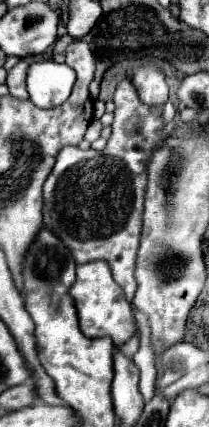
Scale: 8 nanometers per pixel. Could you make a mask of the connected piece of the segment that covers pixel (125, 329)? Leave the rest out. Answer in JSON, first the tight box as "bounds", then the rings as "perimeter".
{"bounds":[70,261,136,347],"perimeter":[[[106,261],[78,265],[78,279],[70,289],[70,295],[76,301],[80,329],[86,337],[108,335],[108,337],[112,337],[114,345],[120,347],[134,335],[134,331],[136,331],[134,311],[132,311],[130,303],[126,301],[122,287],[112,279],[112,273],[110,273],[110,267],[106,265]]]}

